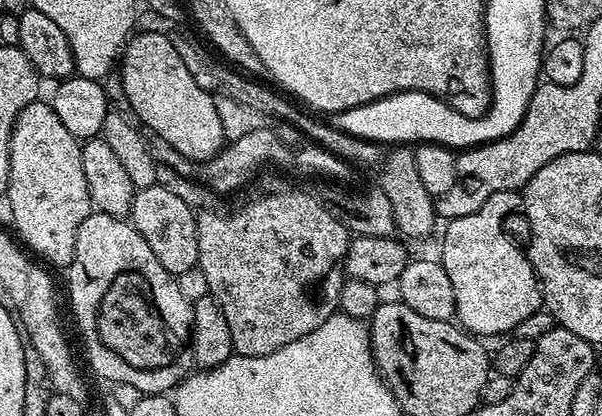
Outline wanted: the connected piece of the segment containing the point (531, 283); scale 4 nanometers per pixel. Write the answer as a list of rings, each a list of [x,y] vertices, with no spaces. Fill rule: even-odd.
[[[517,191],[494,192],[478,212],[470,212],[470,216],[451,219],[444,230],[444,255],[442,261],[446,268],[446,276],[450,276],[450,284],[454,288],[454,300],[456,301],[455,317],[463,329],[476,336],[484,334],[502,334],[506,330],[513,331],[526,316],[530,316],[536,310],[541,309],[542,295],[540,283],[536,280],[536,271],[532,269],[532,263],[528,261],[527,253],[520,250],[508,239],[504,231],[504,214],[521,205],[522,198]]]

